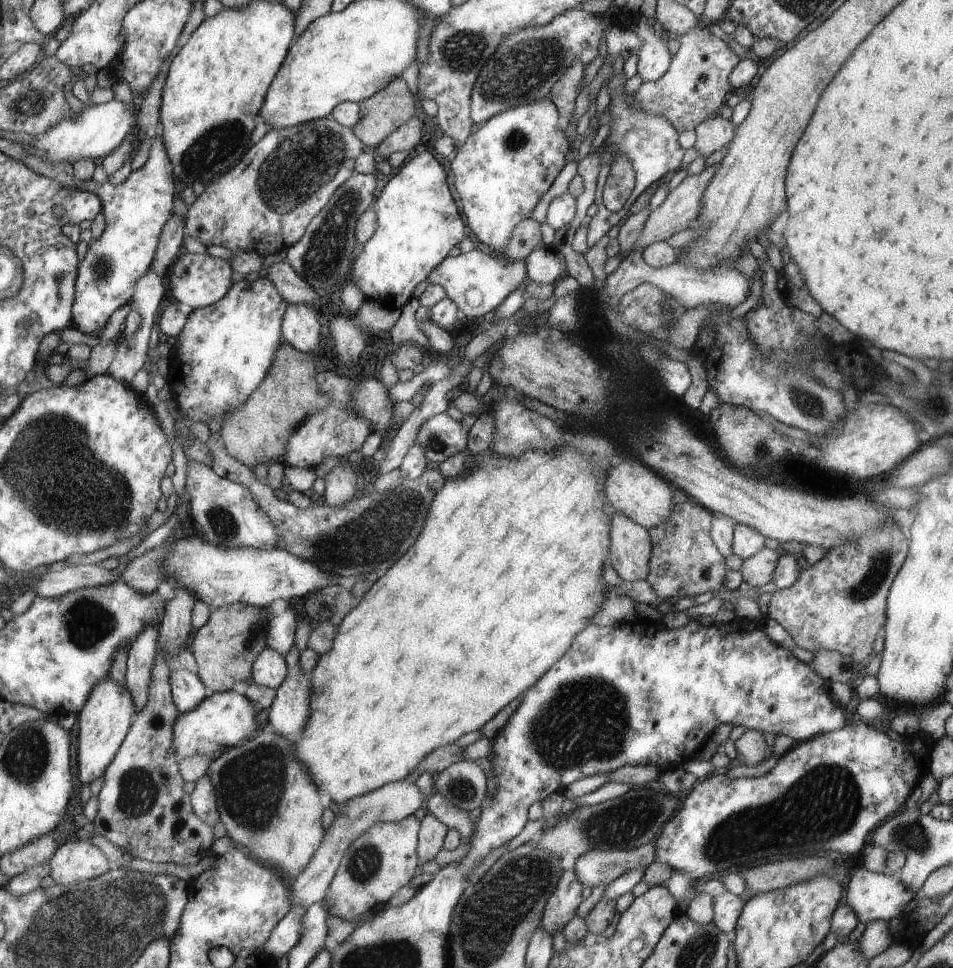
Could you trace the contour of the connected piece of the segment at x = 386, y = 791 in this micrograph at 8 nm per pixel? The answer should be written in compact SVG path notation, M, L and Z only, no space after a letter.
M404 780L385 784L384 787L377 788L340 806L339 813L335 813L332 824L326 829L324 842L320 844L308 866L290 882L292 884L292 906L307 909L318 900L327 900L330 883L337 875L341 860L344 859L354 839L364 834L373 824L397 823L407 816L414 815L418 808L424 808L424 802L425 799L415 783Z

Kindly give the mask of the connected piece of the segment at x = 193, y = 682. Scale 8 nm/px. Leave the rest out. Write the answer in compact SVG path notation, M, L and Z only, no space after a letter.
M172 666L169 679L172 684L173 699L180 714L194 710L208 696L201 677L185 668Z

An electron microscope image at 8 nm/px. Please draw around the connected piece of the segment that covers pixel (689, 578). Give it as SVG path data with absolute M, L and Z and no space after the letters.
M694 502L675 504L672 515L664 523L649 529L653 543L652 570L646 581L659 596L658 601L674 602L715 590L715 597L735 602L737 608L734 612L737 618L764 623L765 611L759 608L759 604L754 599L740 597L738 589L722 592L726 562L710 538L710 526L712 526L712 518L706 507L698 506Z

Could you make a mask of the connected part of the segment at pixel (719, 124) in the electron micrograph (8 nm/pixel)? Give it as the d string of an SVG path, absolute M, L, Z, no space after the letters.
M718 113L700 123L695 132L696 141L693 147L697 150L698 156L706 158L727 146L734 136L735 126Z

